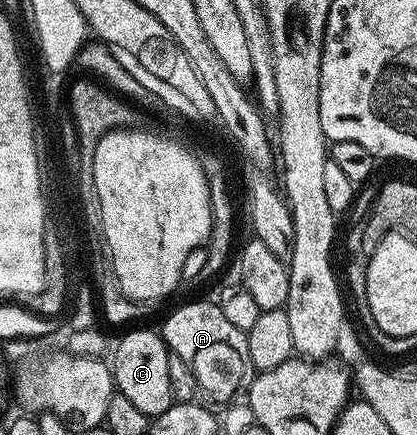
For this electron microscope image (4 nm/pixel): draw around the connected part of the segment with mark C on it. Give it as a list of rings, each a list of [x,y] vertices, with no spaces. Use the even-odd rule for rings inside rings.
[[[137,328],[129,332],[112,349],[111,371],[116,391],[131,406],[136,406],[143,414],[156,418],[171,407],[175,401],[171,394],[171,374],[169,362],[171,353],[160,331],[149,328]]]

